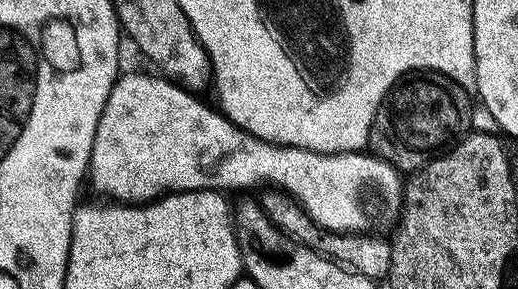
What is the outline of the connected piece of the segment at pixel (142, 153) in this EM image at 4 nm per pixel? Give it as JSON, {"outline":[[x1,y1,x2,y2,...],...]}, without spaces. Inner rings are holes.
{"outline":[[122,74,113,86,111,97,107,101,107,109,103,109,103,117,99,121,99,129,95,133,95,145,93,156,89,162,88,178,93,179,93,187,101,196,109,201,116,201,121,205,148,205,158,197,164,197,170,193,183,191,215,191,218,193,230,193,229,191,253,191,256,187,278,187,278,192,284,193,292,199,297,206,309,214,314,223,322,231,344,233,346,235,364,235,366,233,381,233,384,227,396,228,401,221,401,213,405,210,407,202,407,183,402,172,382,159,374,157,369,153,322,153,320,151,306,151,303,147,279,147,276,143,266,143,263,139,257,139,254,135,248,135,243,129,239,129,230,119,226,119,220,110,208,107,200,103,196,94,190,93,184,87,164,78,152,79,149,75]]}

